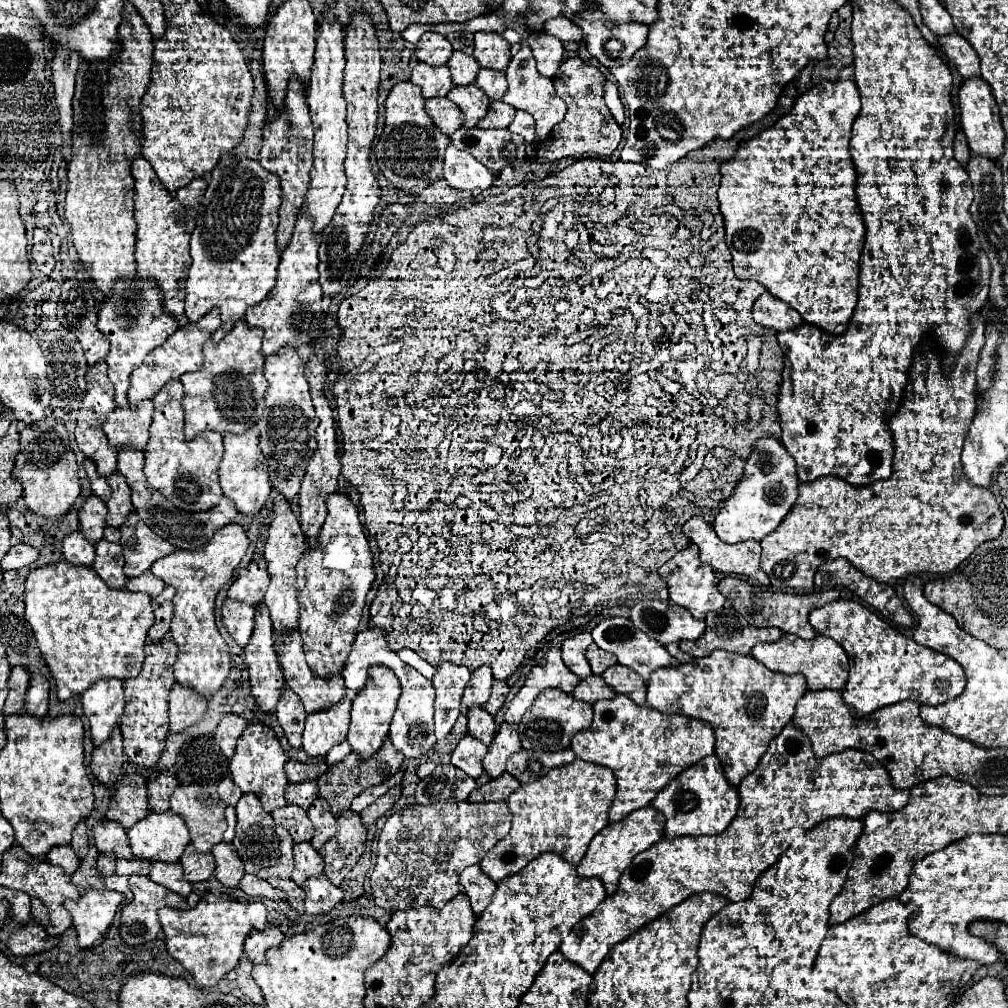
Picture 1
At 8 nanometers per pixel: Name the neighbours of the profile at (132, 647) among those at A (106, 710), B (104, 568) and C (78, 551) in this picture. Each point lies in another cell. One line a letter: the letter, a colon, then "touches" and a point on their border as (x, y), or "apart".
A: touches (99, 680)
B: touches (105, 582)
C: touches (76, 564)

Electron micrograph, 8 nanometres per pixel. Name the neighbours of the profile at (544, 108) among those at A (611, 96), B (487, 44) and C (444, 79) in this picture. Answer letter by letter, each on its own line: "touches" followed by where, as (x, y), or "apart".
A: apart
B: touches (508, 63)
C: apart

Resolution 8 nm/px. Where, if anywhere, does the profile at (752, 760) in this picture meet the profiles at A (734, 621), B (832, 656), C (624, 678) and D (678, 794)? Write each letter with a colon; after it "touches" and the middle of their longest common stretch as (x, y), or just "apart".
A: touches (725, 650)
B: touches (780, 672)
C: touches (646, 692)
D: touches (723, 770)

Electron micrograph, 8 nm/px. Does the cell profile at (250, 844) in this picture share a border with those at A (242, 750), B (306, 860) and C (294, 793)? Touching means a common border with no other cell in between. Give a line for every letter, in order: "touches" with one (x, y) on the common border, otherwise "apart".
A: touches (259, 801)
B: touches (293, 860)
C: apart

